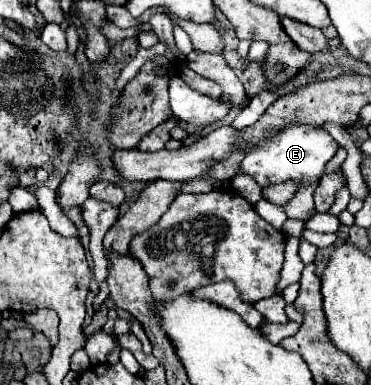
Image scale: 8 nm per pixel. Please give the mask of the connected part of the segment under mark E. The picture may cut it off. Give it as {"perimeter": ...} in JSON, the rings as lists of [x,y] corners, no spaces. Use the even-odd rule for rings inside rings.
{"perimeter":[[[289,126],[275,138],[261,144],[259,148],[253,148],[241,162],[239,172],[253,176],[259,182],[259,186],[279,184],[289,178],[297,178],[299,186],[305,186],[309,180],[323,176],[325,164],[333,158],[335,150],[337,142],[331,138],[329,132],[309,126]]]}

